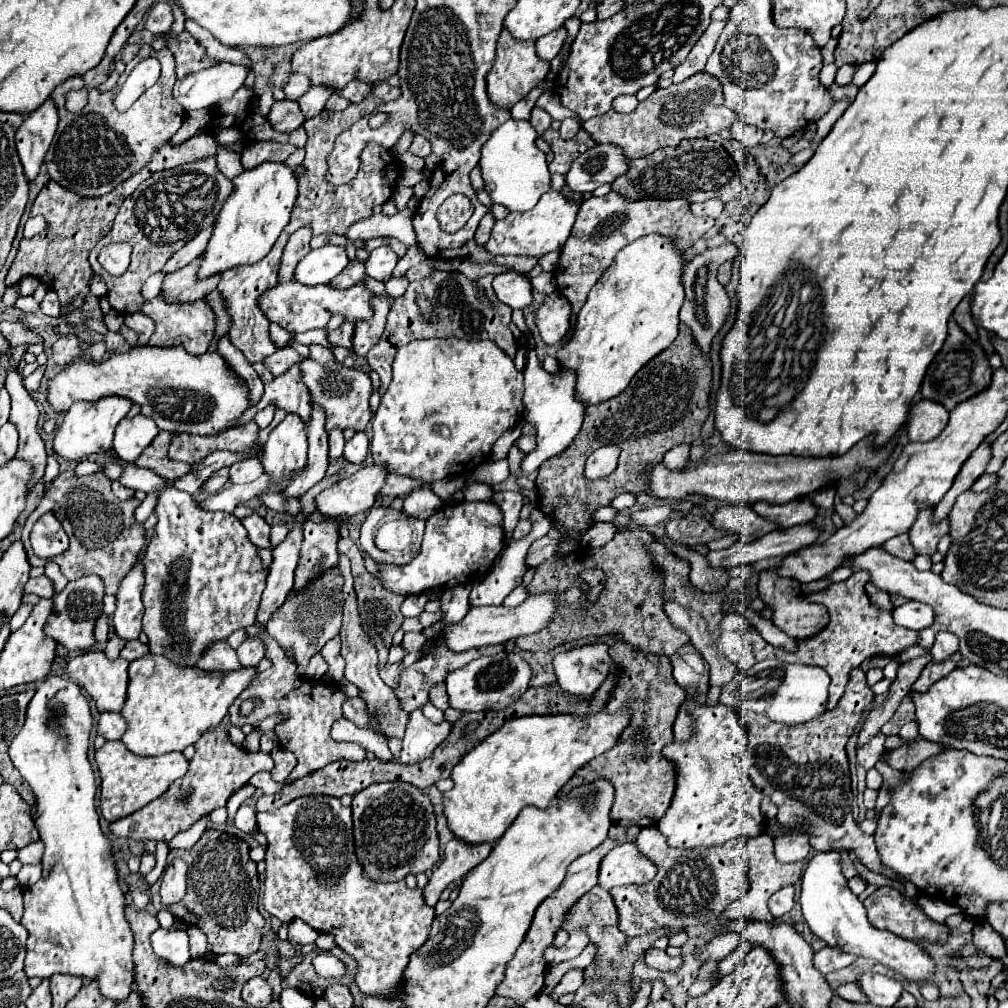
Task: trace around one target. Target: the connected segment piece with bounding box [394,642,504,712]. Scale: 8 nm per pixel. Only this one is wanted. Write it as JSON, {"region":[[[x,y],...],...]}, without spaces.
{"region":[[[434,642],[434,646],[438,648],[436,654],[428,654],[428,656],[424,656],[422,660],[418,660],[416,664],[412,664],[412,666],[408,666],[408,668],[404,668],[404,670],[400,672],[400,680],[398,680],[398,686],[396,686],[396,690],[394,690],[394,696],[400,700],[404,712],[412,712],[412,710],[416,710],[416,708],[422,708],[422,706],[428,702],[428,688],[434,686],[434,684],[444,682],[450,672],[466,666],[468,662],[472,662],[472,660],[476,660],[476,658],[480,658],[480,656],[492,656],[492,654],[504,650],[502,644],[498,644],[498,646],[472,648],[472,650],[466,650],[466,652],[452,652],[452,650],[448,650],[442,642]]]}

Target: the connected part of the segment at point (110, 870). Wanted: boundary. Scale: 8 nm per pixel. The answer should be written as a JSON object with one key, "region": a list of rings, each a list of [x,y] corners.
{"region":[[[48,676],[30,700],[26,722],[20,734],[10,744],[10,758],[14,766],[36,794],[38,818],[34,820],[34,824],[40,832],[40,840],[46,846],[42,858],[46,870],[44,876],[34,886],[24,888],[24,916],[20,920],[20,924],[28,930],[28,954],[24,962],[24,972],[26,976],[42,978],[48,978],[52,974],[72,974],[90,982],[94,980],[104,998],[112,998],[116,1000],[116,1004],[124,1004],[134,984],[134,934],[128,920],[124,918],[126,900],[118,884],[112,860],[112,846],[100,830],[98,814],[94,808],[96,782],[86,756],[90,730],[90,706],[80,686],[76,686],[70,678]]]}

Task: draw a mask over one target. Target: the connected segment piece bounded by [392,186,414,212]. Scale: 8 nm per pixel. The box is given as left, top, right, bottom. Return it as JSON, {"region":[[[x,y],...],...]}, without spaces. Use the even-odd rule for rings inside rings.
{"region":[[[398,186],[398,188],[394,190],[392,200],[394,200],[394,204],[396,204],[396,210],[398,210],[398,212],[406,208],[406,202],[408,202],[408,198],[410,198],[412,194],[414,194],[414,192],[412,192],[412,188],[404,188],[404,186]]]}

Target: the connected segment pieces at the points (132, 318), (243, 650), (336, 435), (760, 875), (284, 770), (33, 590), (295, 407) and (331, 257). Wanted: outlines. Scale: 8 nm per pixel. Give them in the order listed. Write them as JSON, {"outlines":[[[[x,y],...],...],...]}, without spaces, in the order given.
{"outlines":[[[[138,312],[126,314],[126,316],[124,316],[124,324],[138,334],[138,340],[136,340],[136,344],[134,344],[132,348],[136,348],[136,346],[146,346],[146,344],[148,344],[148,338],[152,336],[152,330],[154,330],[154,326],[152,326],[152,322],[150,322],[148,316],[142,316],[142,314],[138,314]]],[[[248,638],[240,648],[238,648],[238,660],[242,666],[254,666],[264,658],[264,644],[258,638]]],[[[332,430],[330,432],[330,452],[328,452],[330,462],[338,460],[342,456],[342,452],[344,452],[344,436],[340,430]]],[[[760,834],[760,836],[752,838],[752,840],[746,840],[746,852],[748,852],[748,866],[750,866],[750,882],[752,882],[752,886],[750,886],[750,890],[748,890],[746,896],[742,896],[740,900],[732,902],[732,904],[724,910],[724,914],[720,916],[720,918],[722,918],[722,924],[724,924],[724,922],[730,922],[730,920],[742,920],[742,922],[752,922],[752,920],[774,922],[774,918],[772,918],[772,914],[770,914],[770,910],[768,910],[768,906],[766,906],[768,898],[770,898],[776,890],[794,884],[794,882],[800,878],[800,874],[802,874],[802,870],[804,870],[804,866],[806,866],[804,862],[780,864],[780,862],[776,860],[776,856],[774,856],[774,842],[772,842],[772,838],[768,838],[766,834]]],[[[276,746],[270,756],[274,758],[274,768],[272,768],[272,780],[276,782],[284,782],[288,778],[288,774],[294,770],[297,764],[297,759],[290,750],[284,750],[282,746]]],[[[40,576],[40,578],[30,578],[24,586],[24,596],[26,594],[36,594],[40,598],[52,598],[54,594],[54,588],[52,588],[52,582],[46,578],[46,576]]],[[[296,366],[296,370],[288,370],[288,374],[282,374],[282,376],[274,378],[272,382],[268,382],[268,384],[264,386],[264,396],[262,396],[262,400],[260,400],[260,402],[258,402],[252,410],[244,412],[239,423],[231,427],[242,426],[246,424],[246,422],[254,420],[254,416],[256,416],[260,410],[264,410],[268,404],[274,404],[276,408],[284,410],[286,414],[296,414],[296,416],[298,416],[304,424],[308,424],[308,422],[310,422],[310,418],[312,418],[312,406],[310,406],[310,402],[308,402],[308,388],[300,382],[300,372],[298,372],[298,366]]],[[[324,246],[318,250],[310,250],[310,254],[300,260],[294,272],[294,282],[304,286],[328,284],[348,266],[348,256],[342,246]]]]}

